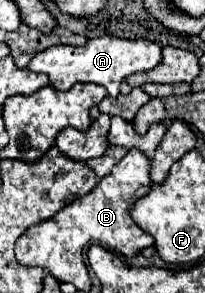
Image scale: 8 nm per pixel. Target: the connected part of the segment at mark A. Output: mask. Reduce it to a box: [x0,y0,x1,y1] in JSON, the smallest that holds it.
[29,36,161,96]

